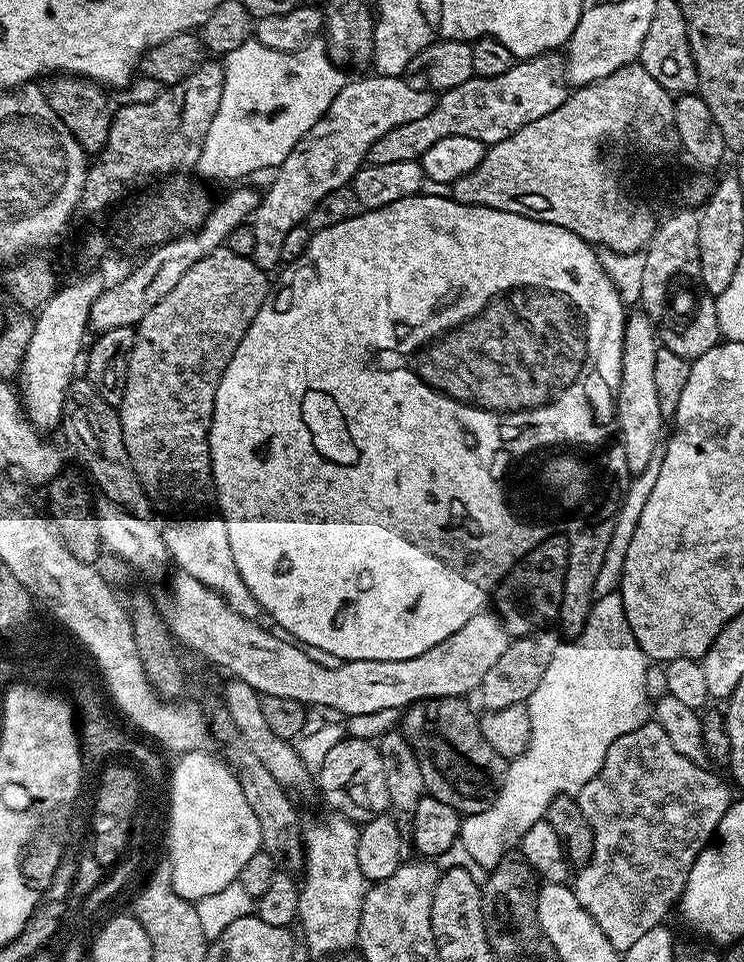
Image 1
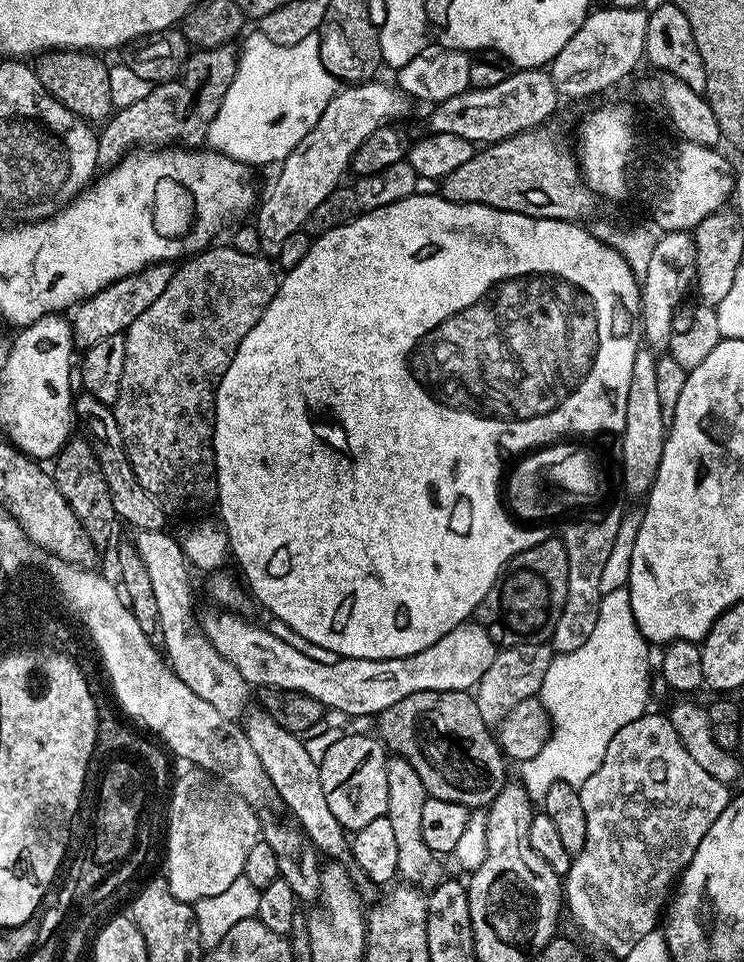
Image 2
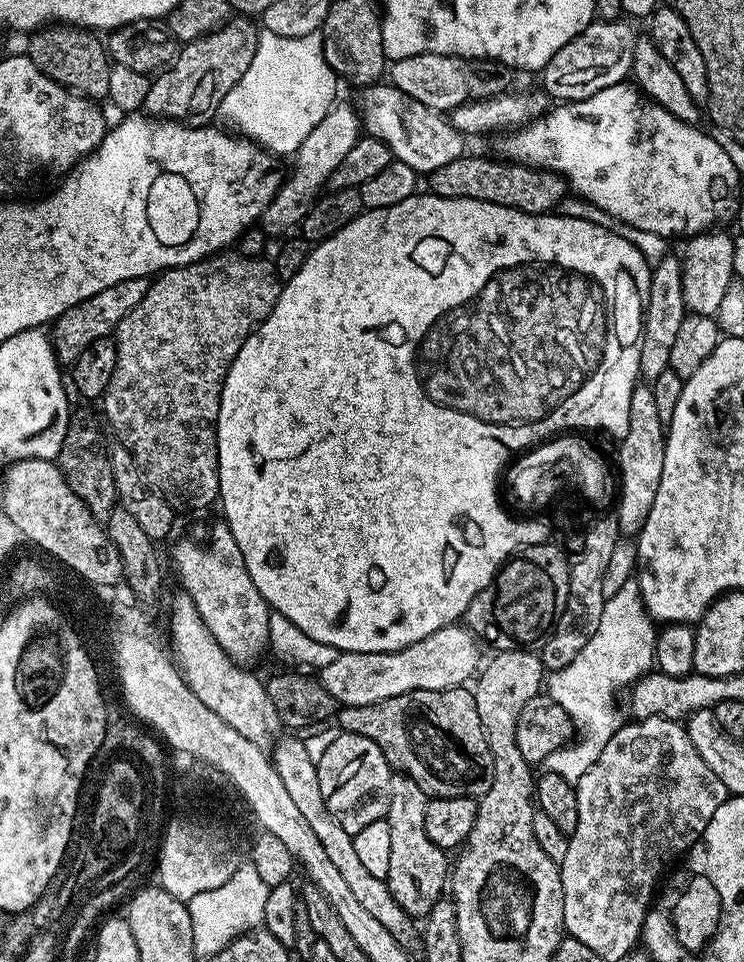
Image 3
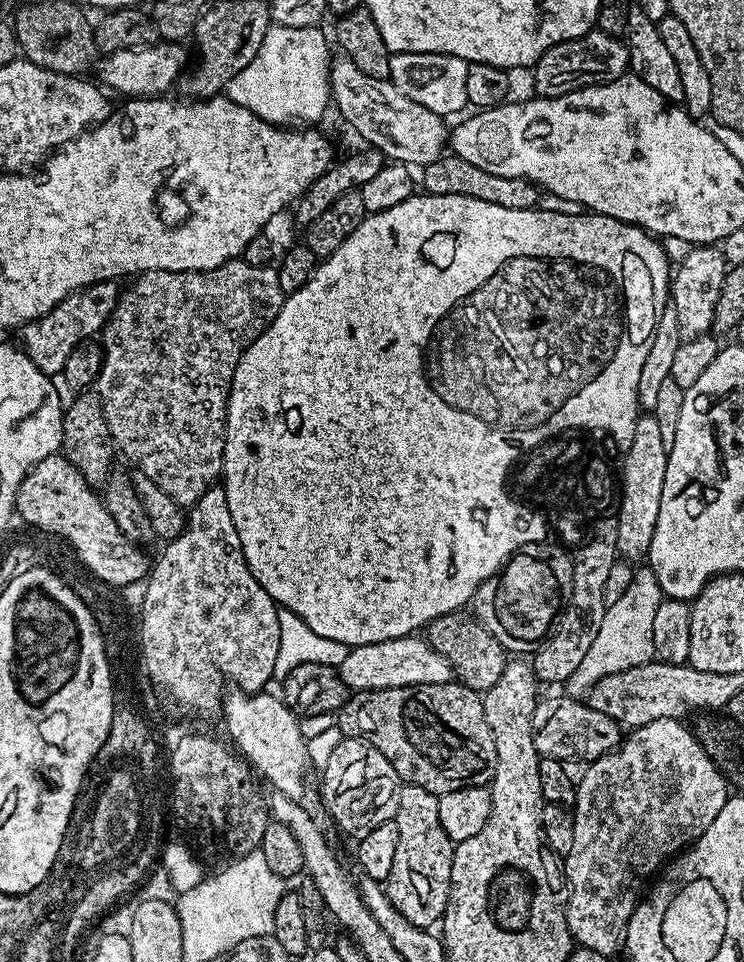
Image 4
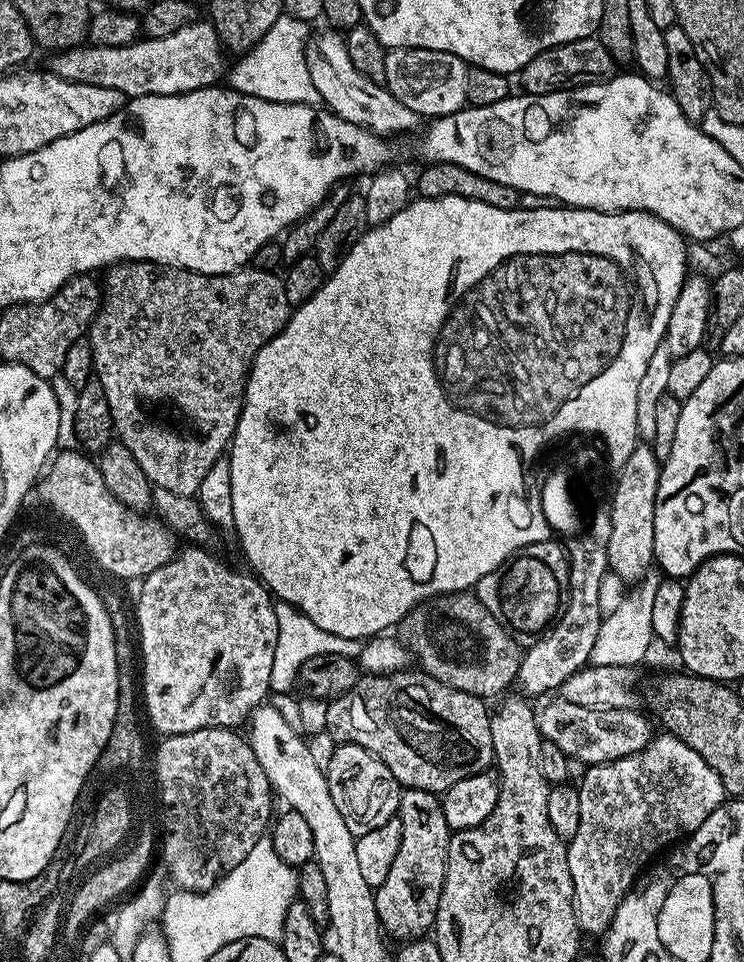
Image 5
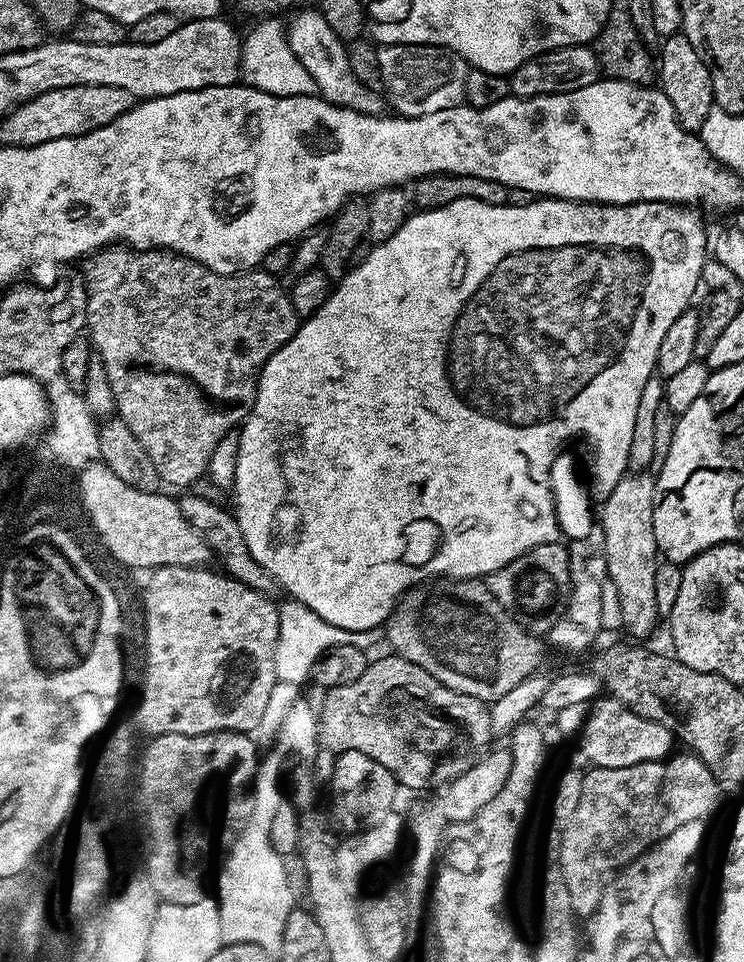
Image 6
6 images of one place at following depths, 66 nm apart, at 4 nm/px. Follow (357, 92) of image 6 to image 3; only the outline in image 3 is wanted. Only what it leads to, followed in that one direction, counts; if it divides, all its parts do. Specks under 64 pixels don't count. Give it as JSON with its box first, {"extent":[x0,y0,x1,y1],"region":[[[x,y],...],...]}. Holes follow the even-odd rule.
{"extent":[359,83,466,174],"region":[[[391,83],[369,84],[360,96],[359,111],[362,113],[362,128],[367,135],[378,138],[390,146],[393,157],[418,174],[430,174],[446,162],[465,155],[466,137],[452,125],[447,115],[435,112],[430,106],[410,98]]]}

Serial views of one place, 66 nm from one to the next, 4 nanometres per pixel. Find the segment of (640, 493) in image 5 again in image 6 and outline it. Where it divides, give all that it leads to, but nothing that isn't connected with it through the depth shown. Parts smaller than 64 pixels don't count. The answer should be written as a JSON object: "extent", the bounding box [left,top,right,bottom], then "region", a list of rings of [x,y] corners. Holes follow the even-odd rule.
{"extent":[598,470,658,636],"region":[[[636,470],[631,474],[625,474],[614,486],[608,500],[603,501],[598,508],[598,521],[605,534],[605,562],[608,564],[607,579],[614,589],[615,599],[621,603],[621,622],[632,636],[648,636],[656,628],[656,591],[654,590],[654,578],[658,563],[658,549],[654,538],[654,490],[655,479],[647,471]]]}

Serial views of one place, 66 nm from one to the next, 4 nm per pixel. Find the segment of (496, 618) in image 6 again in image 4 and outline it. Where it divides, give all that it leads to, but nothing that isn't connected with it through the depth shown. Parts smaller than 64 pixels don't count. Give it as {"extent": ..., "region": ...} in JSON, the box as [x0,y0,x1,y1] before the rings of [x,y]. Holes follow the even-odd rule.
{"extent":[426,611,506,694],"region":[[[463,611],[440,616],[427,625],[426,639],[429,646],[452,667],[455,679],[467,688],[483,694],[490,686],[494,686],[494,682],[498,682],[506,663],[506,655],[500,649],[501,641],[491,636],[475,616]]]}

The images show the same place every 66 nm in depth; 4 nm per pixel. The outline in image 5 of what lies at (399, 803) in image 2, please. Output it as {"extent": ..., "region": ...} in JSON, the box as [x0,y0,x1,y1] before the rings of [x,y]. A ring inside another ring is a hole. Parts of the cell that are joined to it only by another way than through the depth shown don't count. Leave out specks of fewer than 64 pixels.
{"extent":[373,788,451,942],"region":[[[419,788],[405,789],[400,795],[397,819],[400,822],[400,844],[394,862],[383,882],[377,885],[373,896],[375,910],[380,918],[383,931],[398,942],[423,939],[434,927],[437,910],[441,905],[441,894],[444,892],[445,870],[448,868],[449,838],[451,828],[446,822],[443,803],[435,793],[422,791]]]}

